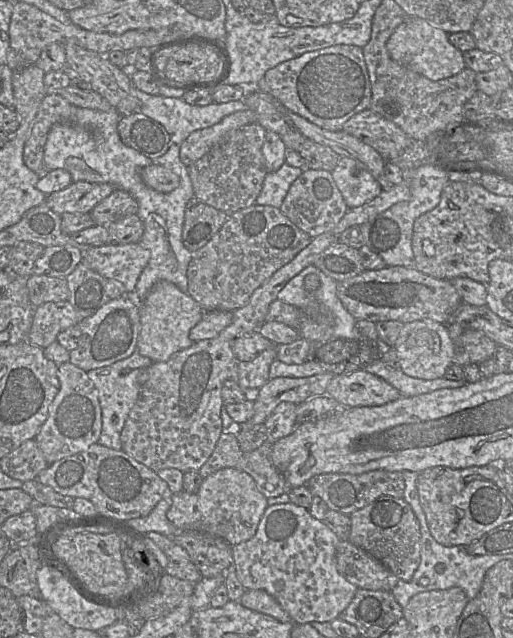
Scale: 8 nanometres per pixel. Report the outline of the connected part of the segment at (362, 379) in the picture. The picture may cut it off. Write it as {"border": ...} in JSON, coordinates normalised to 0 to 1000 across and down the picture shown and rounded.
{"border":[[[700,578],[682,585],[655,586],[637,605],[637,616],[663,633],[663,639],[743,636],[784,622],[780,614],[745,592]]]}

